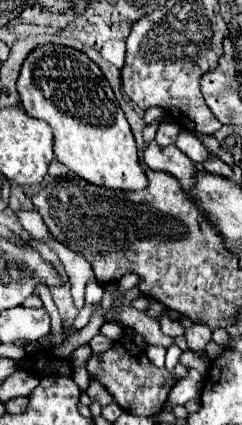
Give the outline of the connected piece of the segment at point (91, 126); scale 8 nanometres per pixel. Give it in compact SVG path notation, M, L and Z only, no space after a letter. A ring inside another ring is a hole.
M53 44L33 50L21 68L17 90L27 114L51 126L55 134L55 158L73 174L109 190L133 192L147 186L127 118L103 72L83 52ZM85 84L91 88L87 102L83 98Z

